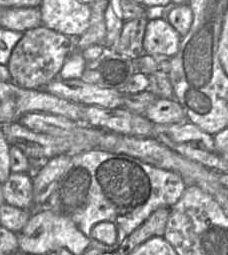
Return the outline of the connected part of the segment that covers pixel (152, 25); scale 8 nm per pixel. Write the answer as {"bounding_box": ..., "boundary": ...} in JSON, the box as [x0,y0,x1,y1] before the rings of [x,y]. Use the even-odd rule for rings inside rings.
{"bounding_box":[143,18,181,57],"boundary":[[[162,18],[149,20],[143,39],[144,53],[173,57],[178,52],[181,38],[167,20]]]}

